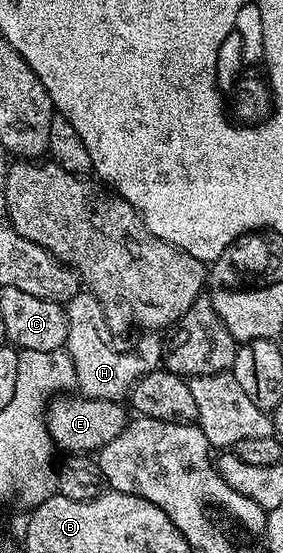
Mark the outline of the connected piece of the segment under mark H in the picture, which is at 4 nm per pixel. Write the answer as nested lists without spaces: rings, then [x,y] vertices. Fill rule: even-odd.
[[[87,292],[75,294],[66,303],[66,313],[68,316],[66,349],[70,360],[74,360],[76,385],[83,397],[111,402],[123,399],[123,394],[125,397],[135,382],[146,372],[157,369],[161,365],[165,347],[162,338],[160,342],[161,335],[156,332],[141,333],[136,346],[119,350],[112,343],[114,334],[108,329],[108,321],[105,320],[102,312],[102,304],[98,304],[93,294]]]

